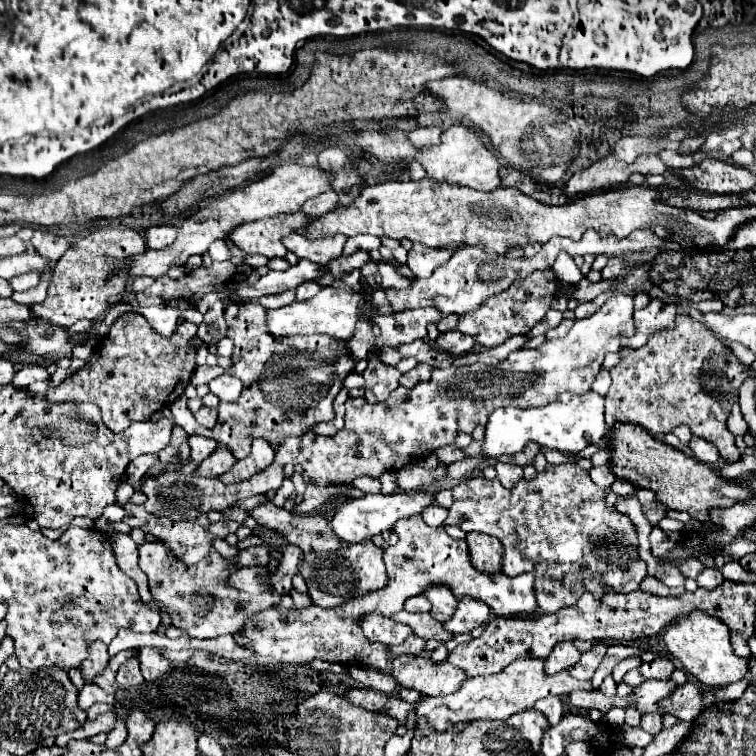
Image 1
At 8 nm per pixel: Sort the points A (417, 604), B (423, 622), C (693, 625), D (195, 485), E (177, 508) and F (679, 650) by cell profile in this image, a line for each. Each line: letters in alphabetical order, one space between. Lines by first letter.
A
B
C F
D E

